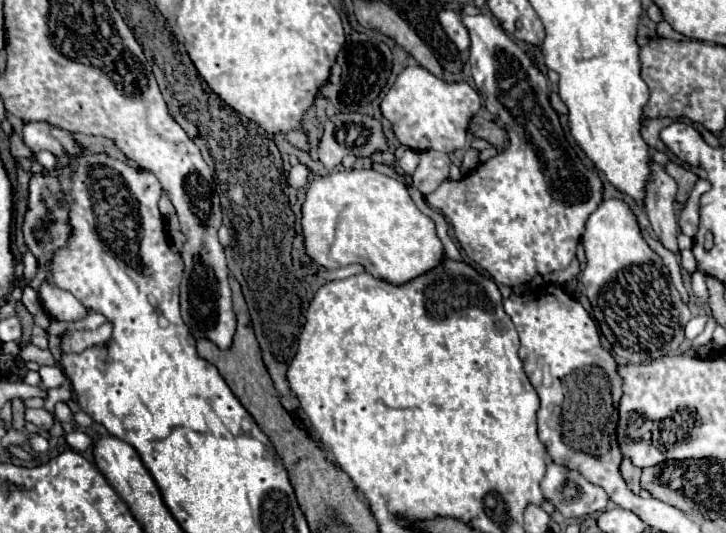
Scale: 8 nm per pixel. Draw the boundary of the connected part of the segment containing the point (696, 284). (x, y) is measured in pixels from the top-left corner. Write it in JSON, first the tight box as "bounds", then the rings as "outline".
{"bounds":[692,271,708,303],"outline":[[[694,271],[692,273],[692,289],[698,297],[700,303],[704,303],[708,299],[708,293],[706,293],[706,275],[702,271]]]}

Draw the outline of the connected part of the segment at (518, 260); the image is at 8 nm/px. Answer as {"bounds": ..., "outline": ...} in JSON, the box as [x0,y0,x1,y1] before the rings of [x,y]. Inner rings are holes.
{"bounds":[426,11,602,287],"outline":[[[460,11],[458,15],[462,17],[462,23],[466,25],[472,41],[470,65],[476,89],[482,95],[486,109],[498,115],[508,127],[510,145],[504,151],[490,157],[486,163],[480,163],[480,167],[476,167],[466,177],[458,181],[442,181],[434,193],[426,195],[426,201],[432,207],[440,207],[440,211],[450,219],[456,239],[460,241],[460,247],[464,247],[466,255],[482,269],[486,269],[496,283],[508,287],[522,287],[530,281],[530,277],[537,274],[548,275],[570,265],[586,217],[602,201],[602,179],[592,169],[584,169],[584,163],[566,143],[558,115],[548,103],[548,79],[530,61],[522,45],[510,39],[486,15],[466,15],[464,11]]]}

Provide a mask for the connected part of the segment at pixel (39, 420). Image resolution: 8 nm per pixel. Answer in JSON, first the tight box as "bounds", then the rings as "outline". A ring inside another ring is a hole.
{"bounds":[24,409,52,431],"outline":[[[26,409],[24,419],[28,423],[34,423],[40,431],[48,431],[52,427],[52,415],[46,409]]]}

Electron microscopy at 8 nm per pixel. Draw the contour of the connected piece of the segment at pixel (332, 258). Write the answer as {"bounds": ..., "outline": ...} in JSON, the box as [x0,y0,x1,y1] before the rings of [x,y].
{"bounds":[302,169,444,285],"outline":[[[374,169],[336,171],[310,181],[302,205],[308,257],[326,269],[360,263],[370,275],[390,285],[404,285],[444,261],[436,223],[424,215],[402,181]]]}

